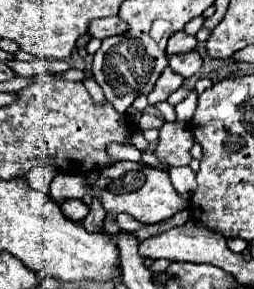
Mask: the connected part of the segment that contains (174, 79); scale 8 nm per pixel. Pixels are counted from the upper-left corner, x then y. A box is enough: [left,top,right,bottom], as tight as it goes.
[148,68,184,104]

